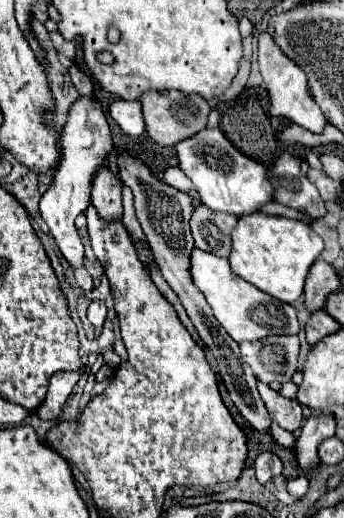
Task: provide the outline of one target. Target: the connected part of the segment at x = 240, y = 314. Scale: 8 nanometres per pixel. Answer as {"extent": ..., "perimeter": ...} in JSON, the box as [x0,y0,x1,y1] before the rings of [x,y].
{"extent":[191,248,299,342],"perimeter":[[[195,248],[191,254],[191,276],[195,286],[205,294],[215,318],[235,342],[263,340],[269,334],[299,334],[295,308],[291,304],[275,300],[273,296],[267,296],[265,292],[233,274],[227,258],[219,258]]]}

